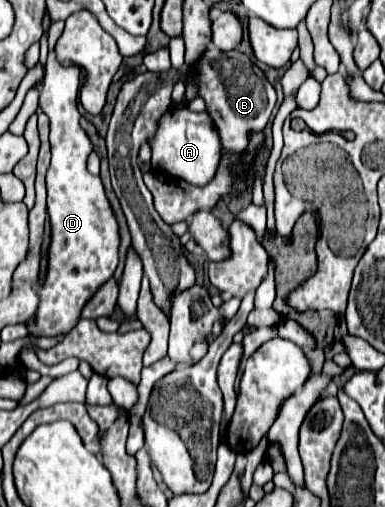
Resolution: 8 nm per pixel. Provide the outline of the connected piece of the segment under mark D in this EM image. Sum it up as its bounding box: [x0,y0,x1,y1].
[30,53,118,337]

